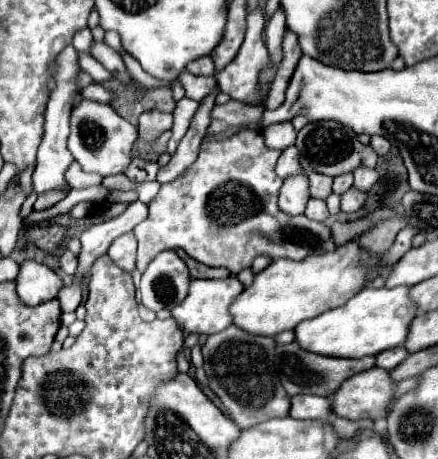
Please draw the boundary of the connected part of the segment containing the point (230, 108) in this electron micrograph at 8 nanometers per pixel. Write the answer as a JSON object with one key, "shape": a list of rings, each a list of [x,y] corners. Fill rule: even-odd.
{"shape":[[[229,101],[225,105],[215,105],[211,111],[211,123],[209,123],[209,133],[221,133],[233,125],[249,125],[249,129],[259,129],[255,127],[257,119],[261,119],[263,107],[251,107],[241,101]],[[255,119],[253,123],[247,123]]]}

